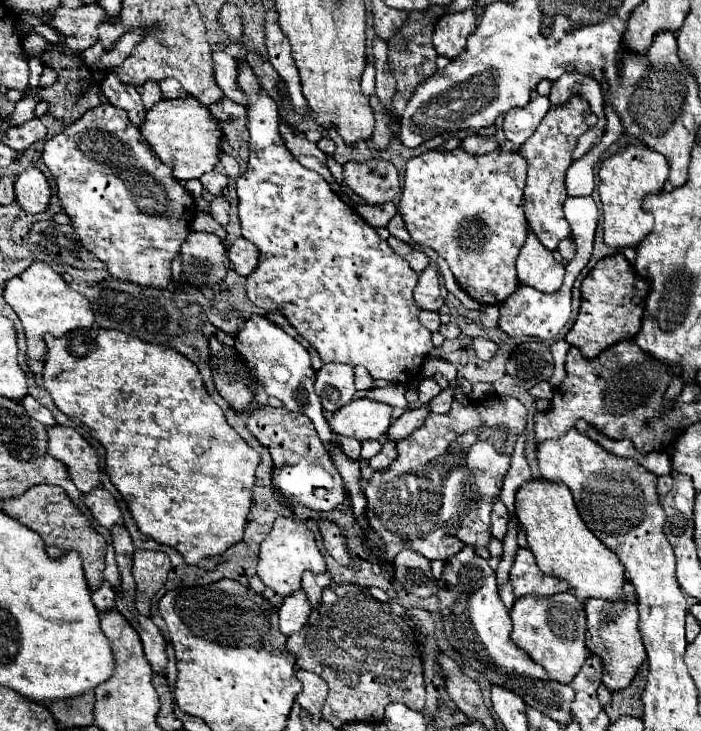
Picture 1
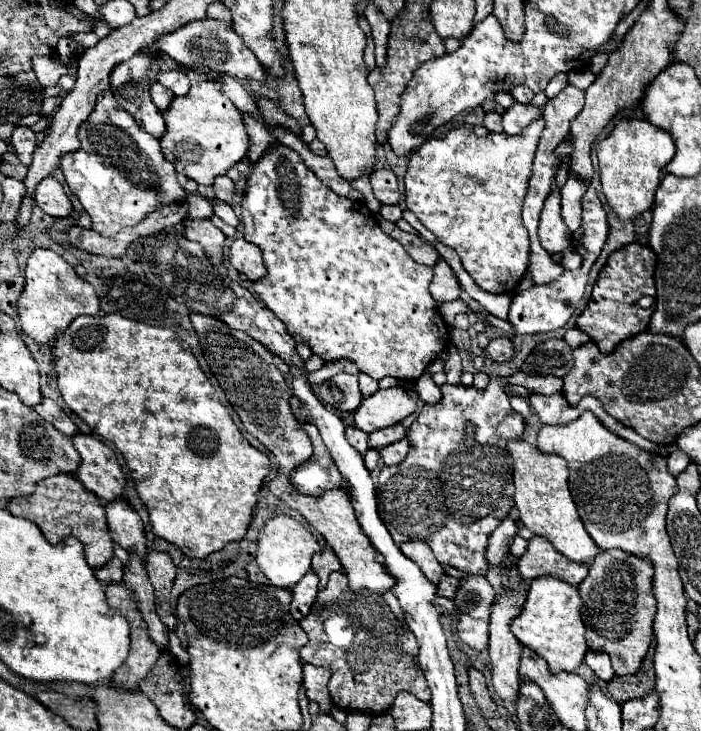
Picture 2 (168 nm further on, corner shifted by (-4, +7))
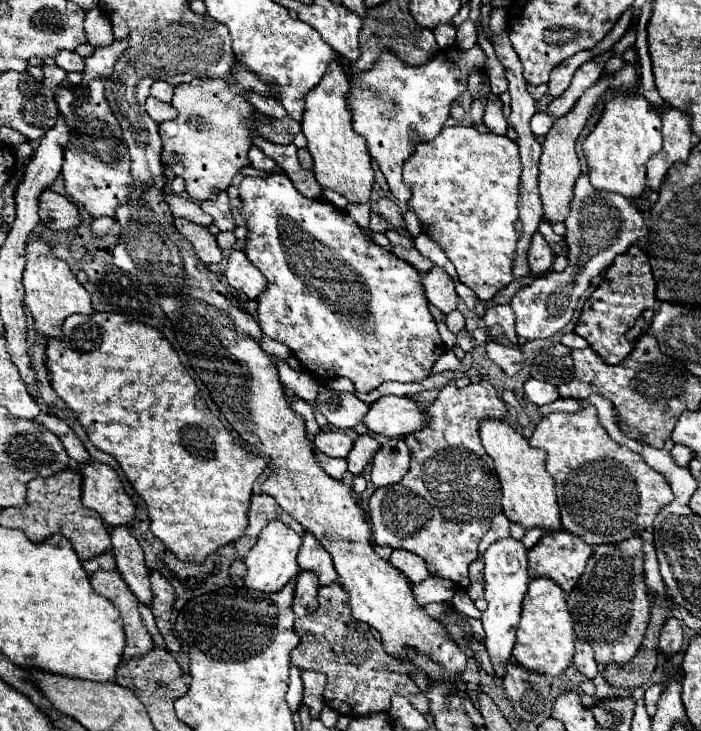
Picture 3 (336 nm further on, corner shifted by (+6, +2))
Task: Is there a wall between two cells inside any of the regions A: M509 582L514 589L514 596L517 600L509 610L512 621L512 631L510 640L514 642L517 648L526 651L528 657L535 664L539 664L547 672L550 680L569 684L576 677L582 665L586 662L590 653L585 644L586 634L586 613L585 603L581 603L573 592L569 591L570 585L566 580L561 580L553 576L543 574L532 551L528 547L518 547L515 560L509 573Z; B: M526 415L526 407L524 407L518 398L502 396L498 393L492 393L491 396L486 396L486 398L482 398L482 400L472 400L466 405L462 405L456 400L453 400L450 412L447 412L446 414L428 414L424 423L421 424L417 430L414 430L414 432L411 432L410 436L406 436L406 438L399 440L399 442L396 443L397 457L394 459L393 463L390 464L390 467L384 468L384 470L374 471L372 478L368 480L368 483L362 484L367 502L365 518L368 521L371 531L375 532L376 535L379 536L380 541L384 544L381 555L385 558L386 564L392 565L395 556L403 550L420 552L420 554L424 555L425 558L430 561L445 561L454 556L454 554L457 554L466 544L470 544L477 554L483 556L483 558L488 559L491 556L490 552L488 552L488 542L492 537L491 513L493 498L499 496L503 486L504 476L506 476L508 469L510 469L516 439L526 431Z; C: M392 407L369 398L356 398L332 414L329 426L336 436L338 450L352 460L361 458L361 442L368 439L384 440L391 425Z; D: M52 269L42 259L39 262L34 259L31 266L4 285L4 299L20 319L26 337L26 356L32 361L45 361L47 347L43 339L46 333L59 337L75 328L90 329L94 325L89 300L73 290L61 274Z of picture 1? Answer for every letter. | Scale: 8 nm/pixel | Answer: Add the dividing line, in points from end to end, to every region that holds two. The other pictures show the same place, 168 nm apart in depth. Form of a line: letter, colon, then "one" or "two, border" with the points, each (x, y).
A: two, border (568, 591), (543, 597), (527, 594), (517, 598)
B: one
C: two, border (336, 436), (338, 434), (354, 437), (360, 443)
D: one

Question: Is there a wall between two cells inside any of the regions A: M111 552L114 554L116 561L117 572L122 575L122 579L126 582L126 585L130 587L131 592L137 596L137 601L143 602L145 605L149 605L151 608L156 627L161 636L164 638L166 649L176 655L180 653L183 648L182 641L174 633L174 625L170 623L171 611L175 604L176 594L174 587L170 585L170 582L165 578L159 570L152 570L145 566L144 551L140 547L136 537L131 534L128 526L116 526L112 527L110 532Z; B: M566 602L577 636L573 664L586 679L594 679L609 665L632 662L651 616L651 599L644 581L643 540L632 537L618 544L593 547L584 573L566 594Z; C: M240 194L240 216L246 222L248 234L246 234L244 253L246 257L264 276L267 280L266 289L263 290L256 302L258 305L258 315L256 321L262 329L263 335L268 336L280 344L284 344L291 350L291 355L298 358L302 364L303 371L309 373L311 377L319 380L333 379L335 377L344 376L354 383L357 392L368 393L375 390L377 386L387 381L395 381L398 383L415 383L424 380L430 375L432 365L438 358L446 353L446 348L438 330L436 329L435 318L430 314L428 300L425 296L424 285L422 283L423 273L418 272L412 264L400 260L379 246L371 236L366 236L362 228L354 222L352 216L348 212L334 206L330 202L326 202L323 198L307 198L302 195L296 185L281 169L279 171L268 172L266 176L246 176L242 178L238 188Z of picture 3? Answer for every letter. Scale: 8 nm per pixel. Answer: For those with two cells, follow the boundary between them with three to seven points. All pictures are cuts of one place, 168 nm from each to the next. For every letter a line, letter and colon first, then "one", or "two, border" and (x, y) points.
A: two, border (149, 571), (148, 579), (152, 594), (150, 605)
B: two, border (577, 639), (585, 641), (592, 648), (594, 659), (601, 669)
C: one

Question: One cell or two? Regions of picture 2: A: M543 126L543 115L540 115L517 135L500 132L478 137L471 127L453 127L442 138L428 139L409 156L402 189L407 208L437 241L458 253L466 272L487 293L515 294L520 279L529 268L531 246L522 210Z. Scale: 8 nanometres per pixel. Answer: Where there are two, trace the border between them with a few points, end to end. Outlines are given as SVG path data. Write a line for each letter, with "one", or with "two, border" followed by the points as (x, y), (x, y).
A: one

